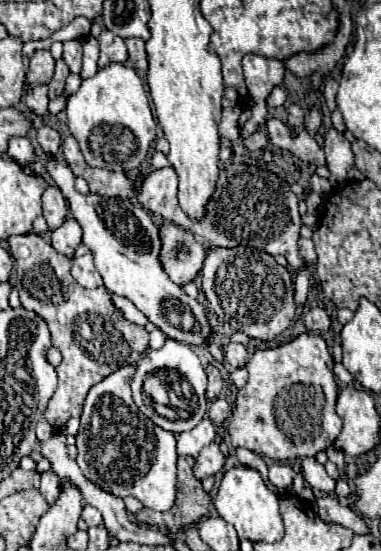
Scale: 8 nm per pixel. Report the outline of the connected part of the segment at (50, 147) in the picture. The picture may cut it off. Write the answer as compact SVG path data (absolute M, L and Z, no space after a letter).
M44 125L44 127L38 129L38 143L40 143L40 147L42 147L46 153L52 153L52 155L54 155L54 153L60 149L62 139L60 139L60 133L58 133L54 127Z

